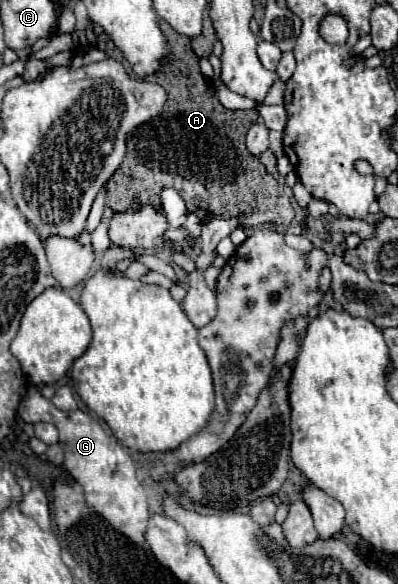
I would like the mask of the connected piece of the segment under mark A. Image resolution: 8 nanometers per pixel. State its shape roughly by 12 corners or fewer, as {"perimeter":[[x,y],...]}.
{"perimeter":[[191,41],[155,77],[157,117],[127,139],[105,205],[173,187],[207,219],[289,225],[245,147],[257,111],[225,109]]}

